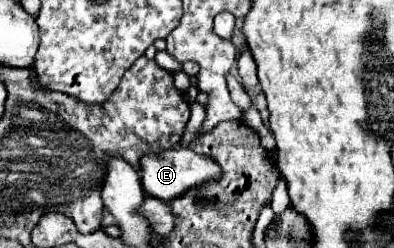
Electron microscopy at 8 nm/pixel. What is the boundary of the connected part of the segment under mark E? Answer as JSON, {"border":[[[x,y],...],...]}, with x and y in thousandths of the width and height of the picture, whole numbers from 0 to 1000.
{"border":[[[477,593],[416,601],[411,617],[396,617],[396,625],[381,617],[381,625],[355,641],[360,762],[371,770],[371,786],[396,794],[396,802],[421,810],[421,819],[437,810],[442,794],[462,786],[487,746],[508,746],[513,730],[543,730],[543,714],[558,714],[553,665],[543,665],[543,649],[533,649],[533,633],[513,633]]]}

